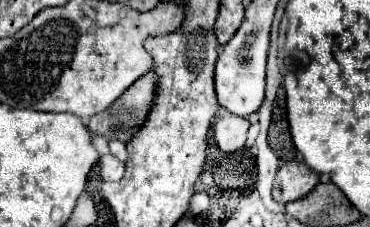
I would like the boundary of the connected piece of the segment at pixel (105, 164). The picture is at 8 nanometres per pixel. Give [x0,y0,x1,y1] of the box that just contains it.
[100,155,124,181]

